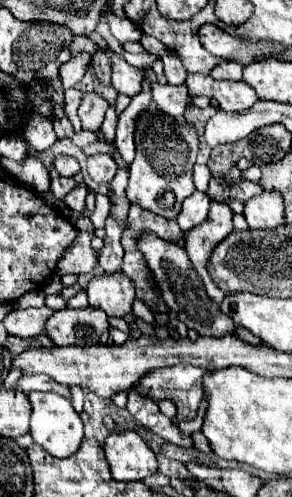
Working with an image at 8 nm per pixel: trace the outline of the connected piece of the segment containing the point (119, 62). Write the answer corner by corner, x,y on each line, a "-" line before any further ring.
110,51
110,58
113,61
113,75
111,75
111,85
115,87
117,93
123,95
137,95
141,91
141,81
143,81
143,71
137,67
131,67
121,55
115,55

